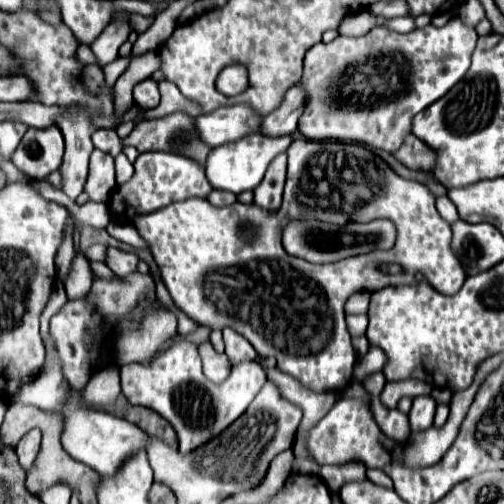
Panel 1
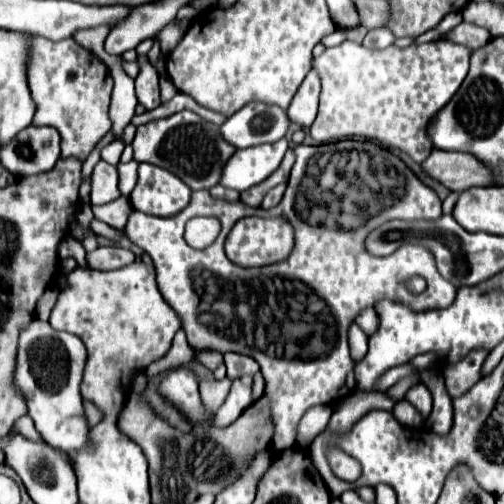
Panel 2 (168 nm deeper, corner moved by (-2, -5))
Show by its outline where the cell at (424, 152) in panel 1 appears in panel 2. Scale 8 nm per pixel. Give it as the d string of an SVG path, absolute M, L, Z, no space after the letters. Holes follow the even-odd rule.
M433 148L429 158L421 162L421 168L433 180L441 182L445 188L455 192L461 192L471 186L493 184L489 170L481 162L477 162L471 154L465 152L445 152Z

